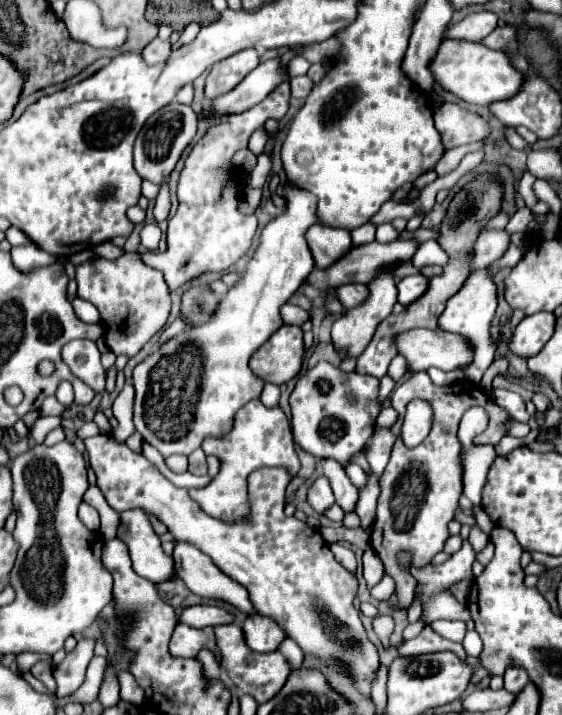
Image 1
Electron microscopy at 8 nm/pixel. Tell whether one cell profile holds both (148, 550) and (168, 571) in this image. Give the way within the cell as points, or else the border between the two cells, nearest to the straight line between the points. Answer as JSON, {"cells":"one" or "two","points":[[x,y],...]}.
{"cells":"one","points":[[159,560]]}

